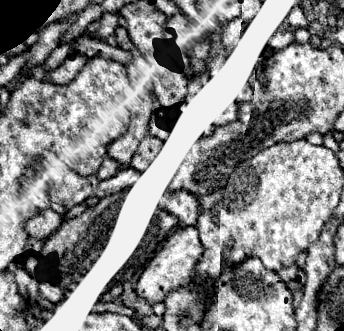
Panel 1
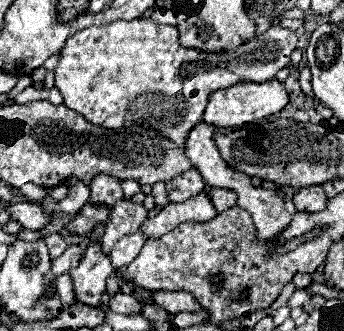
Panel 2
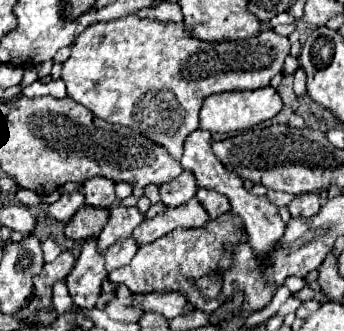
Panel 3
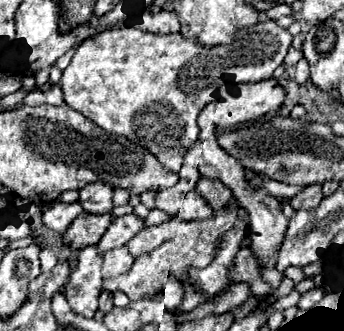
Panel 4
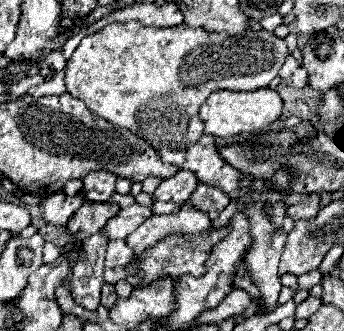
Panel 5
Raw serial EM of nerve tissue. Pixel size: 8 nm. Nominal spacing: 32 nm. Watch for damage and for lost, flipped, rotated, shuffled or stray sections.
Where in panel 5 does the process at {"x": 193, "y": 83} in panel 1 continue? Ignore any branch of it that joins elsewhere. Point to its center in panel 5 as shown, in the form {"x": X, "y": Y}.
{"x": 98, "y": 187}

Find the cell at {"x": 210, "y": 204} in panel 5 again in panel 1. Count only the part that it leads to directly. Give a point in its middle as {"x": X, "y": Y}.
{"x": 107, "y": 168}

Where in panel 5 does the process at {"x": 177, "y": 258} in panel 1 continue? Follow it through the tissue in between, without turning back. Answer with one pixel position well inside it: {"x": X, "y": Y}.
{"x": 225, "y": 113}

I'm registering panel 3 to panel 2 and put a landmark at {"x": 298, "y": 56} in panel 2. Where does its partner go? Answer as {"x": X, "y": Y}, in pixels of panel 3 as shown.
{"x": 292, "y": 61}

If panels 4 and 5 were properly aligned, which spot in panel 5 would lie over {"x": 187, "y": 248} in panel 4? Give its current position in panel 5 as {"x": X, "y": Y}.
{"x": 184, "y": 257}

